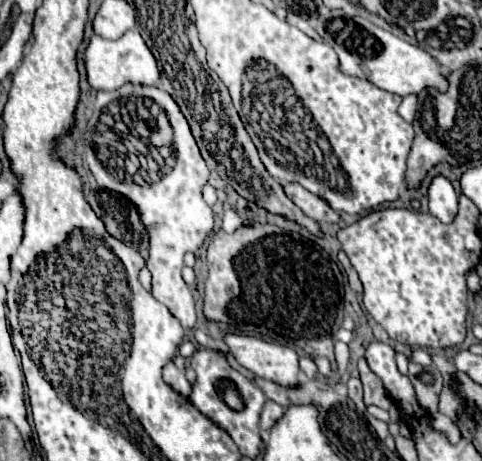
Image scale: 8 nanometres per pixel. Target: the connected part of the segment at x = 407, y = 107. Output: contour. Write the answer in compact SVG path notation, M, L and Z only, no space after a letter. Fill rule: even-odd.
M406 95L398 107L398 113L402 119L406 119L408 123L414 121L414 115L416 115L416 95Z

